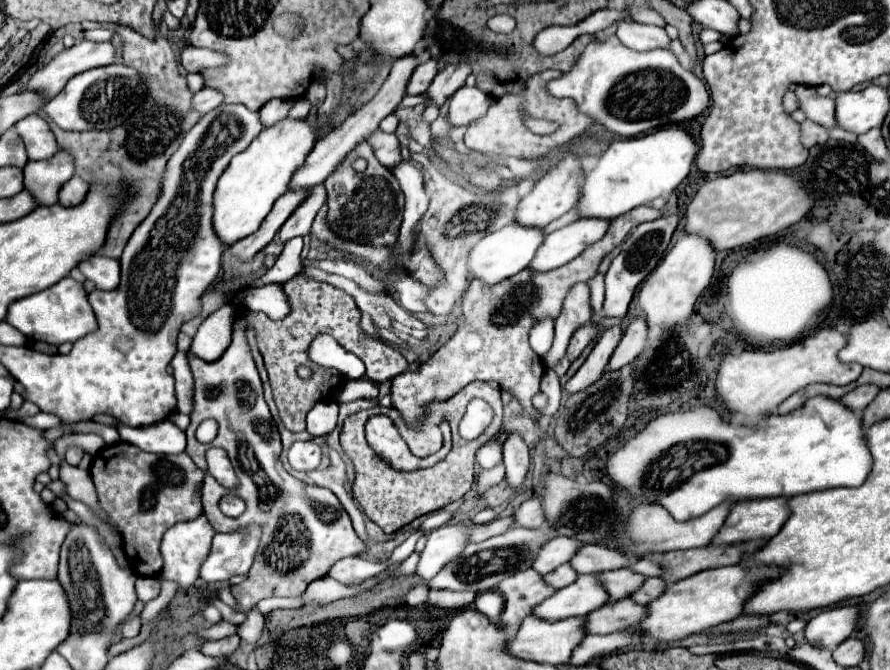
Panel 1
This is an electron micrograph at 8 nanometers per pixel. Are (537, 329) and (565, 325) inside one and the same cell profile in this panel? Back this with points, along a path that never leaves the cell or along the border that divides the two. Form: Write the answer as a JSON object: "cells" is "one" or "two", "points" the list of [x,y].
{"cells":"two","points":[[543,358],[548,354],[548,351],[550,351],[551,346],[553,345],[553,338],[555,335],[555,318]]}

